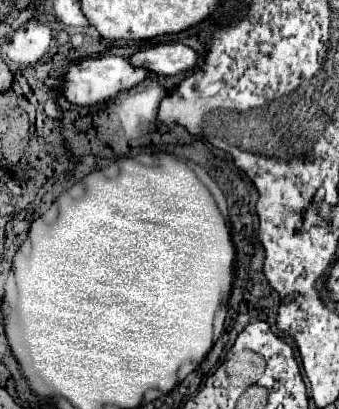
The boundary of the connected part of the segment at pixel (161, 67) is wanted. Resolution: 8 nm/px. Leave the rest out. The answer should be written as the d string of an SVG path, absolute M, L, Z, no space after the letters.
M156 44L146 50L134 52L128 62L136 68L144 68L148 72L160 76L174 76L190 70L198 62L198 54L184 44Z

